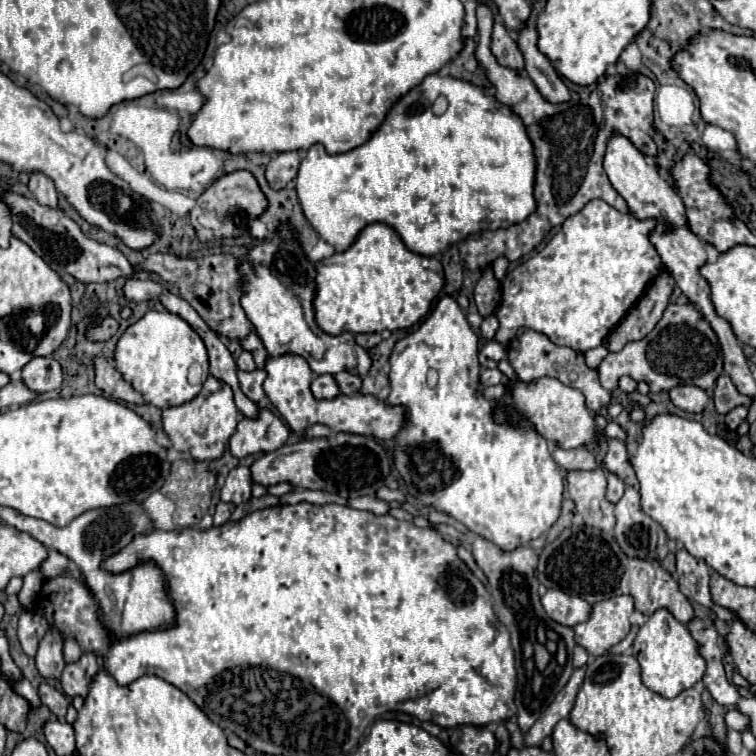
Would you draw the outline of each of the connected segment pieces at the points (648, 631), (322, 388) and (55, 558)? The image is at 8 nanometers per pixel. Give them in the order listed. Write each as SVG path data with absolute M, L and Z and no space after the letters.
M663 608L657 610L639 628L633 642L633 656L641 666L643 684L665 698L675 698L677 694L681 694L681 690L693 688L705 674L705 658L701 658L697 642L693 642L693 636L689 634L689 628L677 622L673 614Z
M321 374L321 376L315 376L313 382L311 382L311 392L317 400L331 400L335 396L341 394L339 386L335 384L333 376L331 374Z
M49 550L49 558L41 564L41 574L51 580L55 576L65 576L71 574L69 570L69 560L65 556L61 556L57 550Z

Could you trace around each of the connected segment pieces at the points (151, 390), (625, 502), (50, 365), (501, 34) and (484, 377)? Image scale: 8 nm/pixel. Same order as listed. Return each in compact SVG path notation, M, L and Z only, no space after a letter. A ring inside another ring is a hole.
M149 310L141 320L129 326L117 342L115 348L115 368L123 378L143 394L145 402L165 410L169 406L181 406L189 398L197 398L201 384L191 386L187 380L189 368L199 362L203 368L203 378L209 374L209 358L199 334L177 314Z
M625 488L623 498L615 506L615 516L615 538L623 552L633 558L653 558L659 524L641 510L641 492L637 488Z
M45 356L45 358L33 358L23 368L21 378L27 388L35 392L49 392L61 386L63 372L61 372L61 364L53 356Z
M497 18L495 26L493 26L491 52L501 66L507 66L507 68L513 68L513 70L521 70L525 66L525 58L523 58L523 54L517 46L517 42L513 40L509 30L501 22L501 18Z
M483 368L483 370L481 370L481 384L483 384L483 386L495 386L495 384L499 384L501 380L503 380L501 370L497 370L497 368L493 368L493 370Z

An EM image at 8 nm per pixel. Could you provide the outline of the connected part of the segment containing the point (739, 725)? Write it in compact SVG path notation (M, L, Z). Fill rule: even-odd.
M735 708L727 712L725 722L727 722L727 728L733 728L733 730L743 730L749 724L749 720L739 710L735 710Z

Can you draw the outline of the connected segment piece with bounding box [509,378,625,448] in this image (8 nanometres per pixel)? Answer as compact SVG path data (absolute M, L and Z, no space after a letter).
M539 378L535 382L511 382L511 402L509 406L517 412L517 416L527 416L535 430L543 434L547 440L557 442L561 448L579 448L589 446L597 440L625 440L625 430L615 422L609 420L605 430L597 430L597 422L593 412L585 406L585 396L581 390L565 386L557 378Z

